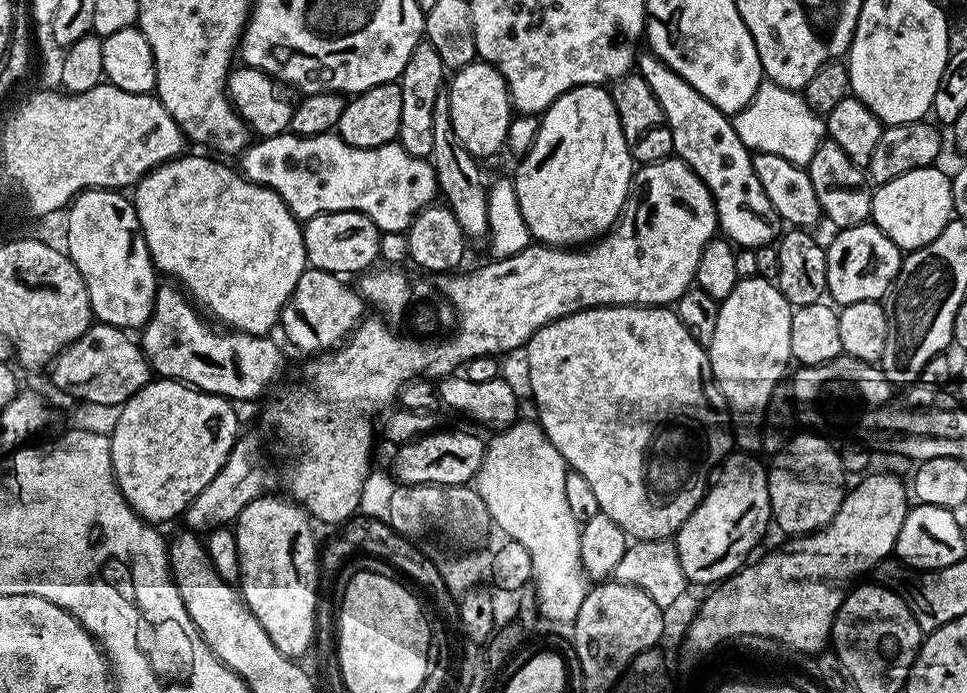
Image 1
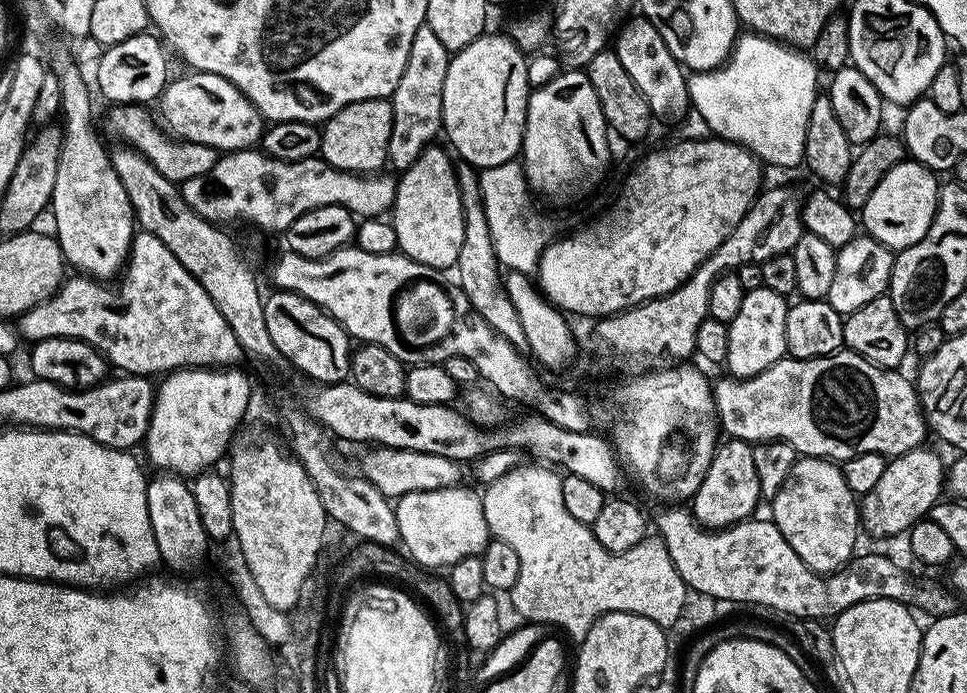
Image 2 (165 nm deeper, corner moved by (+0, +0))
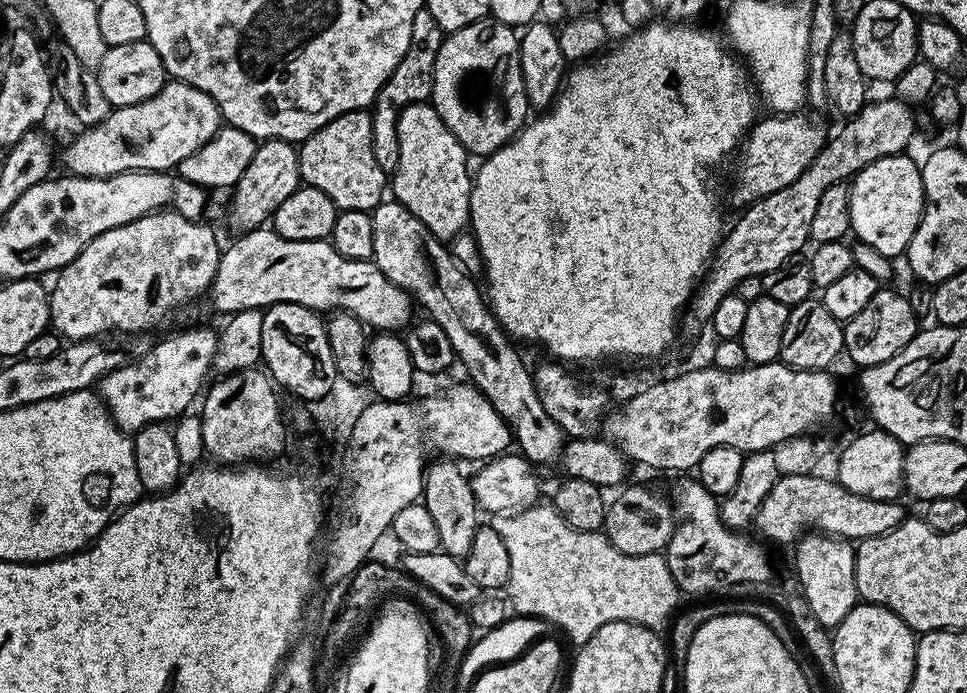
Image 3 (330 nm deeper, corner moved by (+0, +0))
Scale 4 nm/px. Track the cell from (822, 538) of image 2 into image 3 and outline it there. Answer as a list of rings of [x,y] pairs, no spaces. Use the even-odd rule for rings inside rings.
[[[804,534],[796,540],[796,576],[800,579],[799,591],[804,600],[814,610],[814,618],[822,626],[835,630],[850,614],[856,603],[856,550],[847,539],[839,539],[825,534]]]

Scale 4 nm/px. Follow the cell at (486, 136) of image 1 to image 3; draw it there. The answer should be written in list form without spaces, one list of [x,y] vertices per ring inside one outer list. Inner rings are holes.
[[[485,18],[470,26],[462,26],[462,30],[457,32],[447,33],[438,50],[438,62],[434,66],[430,103],[438,110],[442,122],[446,122],[454,138],[458,138],[464,151],[473,157],[489,156],[491,152],[496,152],[503,144],[507,144],[524,127],[530,116],[520,65],[520,36],[517,29],[495,18]]]

